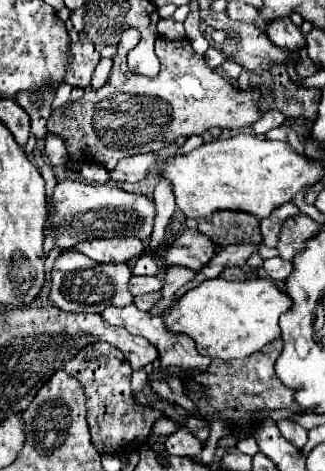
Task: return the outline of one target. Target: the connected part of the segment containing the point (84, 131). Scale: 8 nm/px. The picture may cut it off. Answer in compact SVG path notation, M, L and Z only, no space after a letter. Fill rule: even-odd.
M125 30L113 54L113 68L103 88L87 92L77 102L65 108L55 108L47 120L47 132L65 140L69 156L89 160L113 170L115 164L133 154L157 152L173 144L179 136L203 134L209 128L239 130L251 126L261 118L255 110L255 94L243 94L235 90L227 78L207 66L205 58L191 50L191 42L157 38L155 54L161 62L161 70L155 78L135 76L127 68L127 53L137 42L137 32ZM135 96L149 96L153 102L135 102Z

